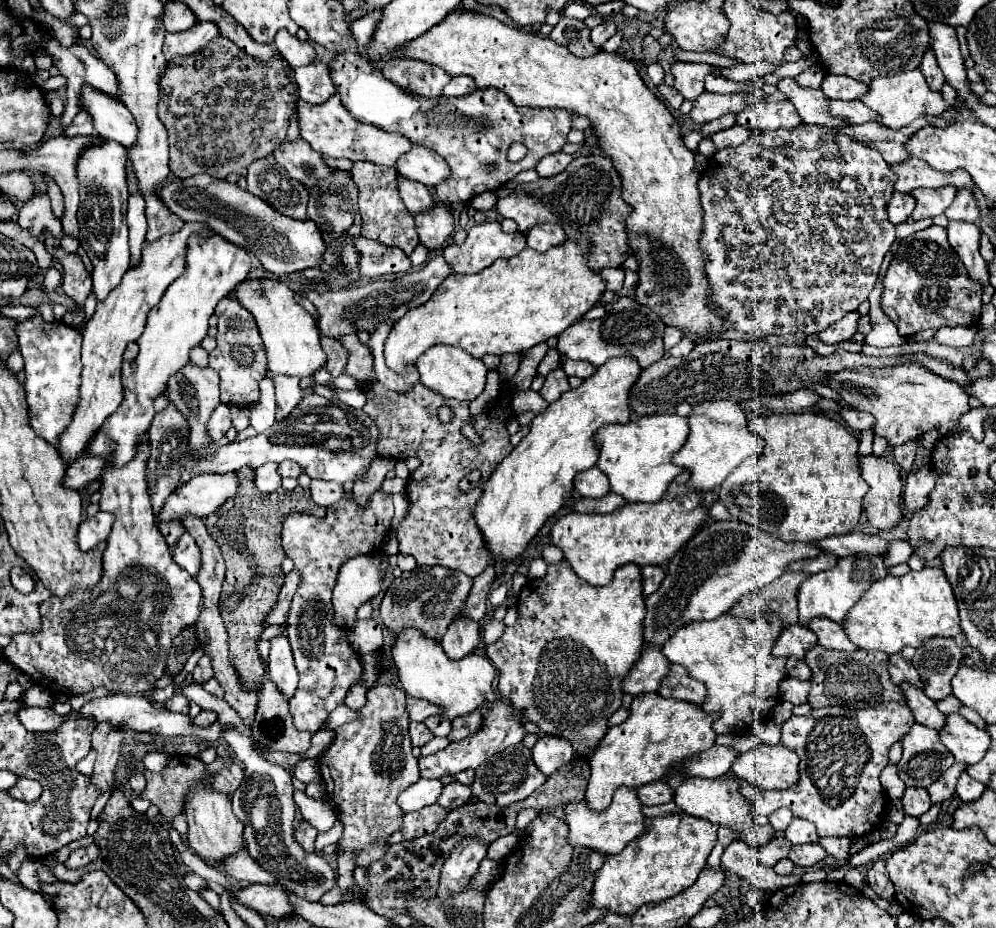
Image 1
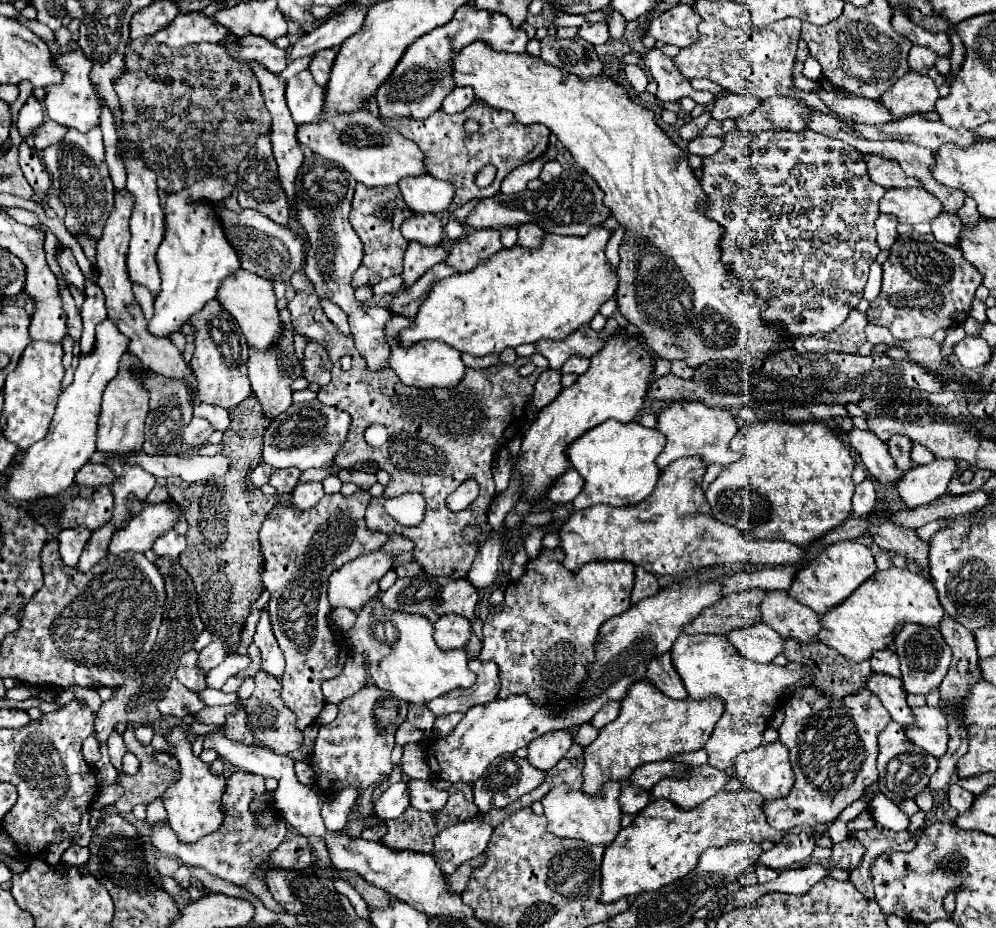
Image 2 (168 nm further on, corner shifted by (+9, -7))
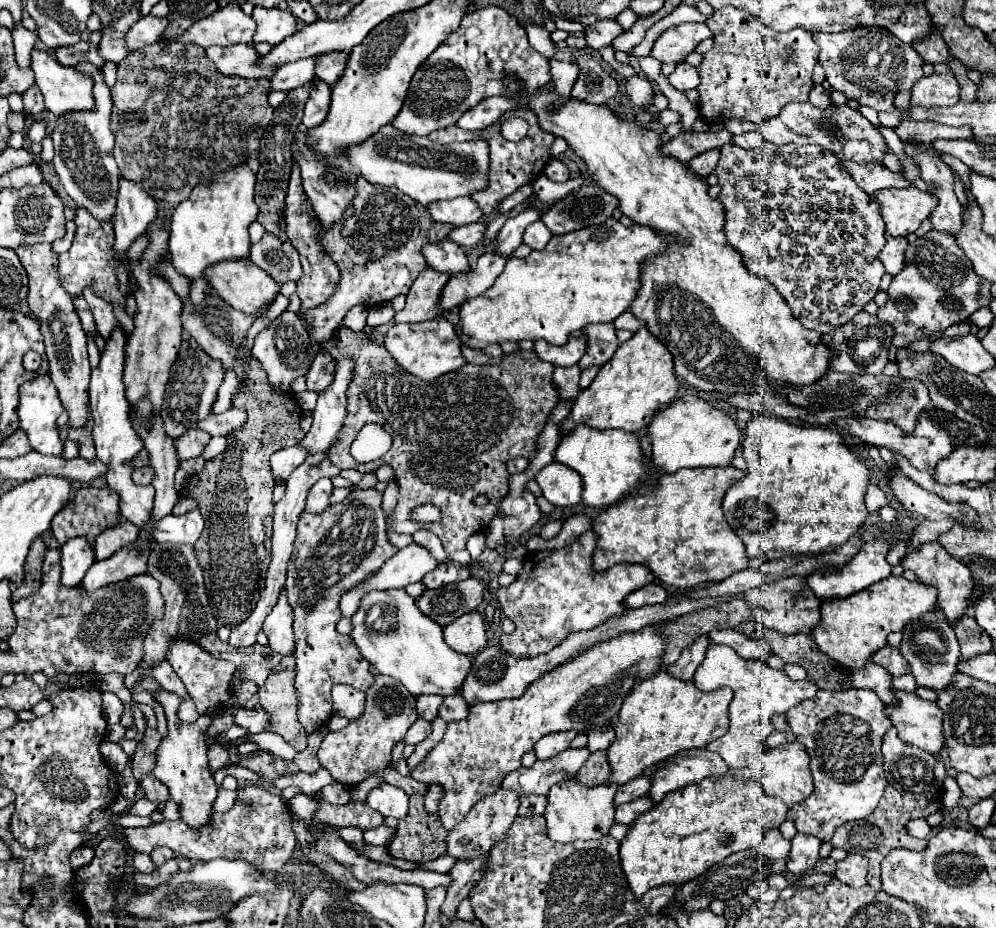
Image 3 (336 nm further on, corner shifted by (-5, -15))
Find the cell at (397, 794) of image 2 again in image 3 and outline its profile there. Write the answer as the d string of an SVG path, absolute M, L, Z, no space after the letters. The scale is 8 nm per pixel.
M380 784L374 790L368 792L366 804L380 812L382 816L392 816L392 818L404 818L408 812L408 794L396 786Z

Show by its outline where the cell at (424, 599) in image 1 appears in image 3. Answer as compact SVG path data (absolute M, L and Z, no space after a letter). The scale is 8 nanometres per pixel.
M470 576L468 580L454 582L438 590L426 590L416 600L416 604L428 618L438 622L440 626L446 626L458 616L476 610L484 600L484 592L486 584Z

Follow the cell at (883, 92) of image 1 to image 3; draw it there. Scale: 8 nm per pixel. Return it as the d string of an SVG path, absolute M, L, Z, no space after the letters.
M954 72L924 76L912 88L912 104L918 106L954 106L960 102L960 84Z

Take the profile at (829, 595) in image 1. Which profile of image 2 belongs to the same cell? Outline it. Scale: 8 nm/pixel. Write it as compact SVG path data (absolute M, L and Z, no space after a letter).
M858 540L836 542L828 546L820 556L810 560L794 578L794 584L788 590L788 596L798 600L800 604L812 608L820 616L826 614L830 608L842 604L862 582L876 574L876 562L868 546L860 544Z

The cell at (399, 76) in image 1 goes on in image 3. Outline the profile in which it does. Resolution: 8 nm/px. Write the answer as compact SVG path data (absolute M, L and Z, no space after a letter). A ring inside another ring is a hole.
M488 6L488 8L482 8L482 10L474 10L474 12L468 12L462 22L460 22L460 28L456 32L452 32L422 64L420 68L416 70L412 82L410 82L410 90L408 90L408 96L406 96L406 102L400 110L400 114L394 118L394 126L400 130L400 132L406 132L406 134L418 134L418 136L428 136L430 132L434 130L440 130L440 128L448 128L448 126L454 126L458 122L458 118L474 108L478 102L482 102L484 98L490 98L490 96L512 96L512 94L518 94L522 92L528 92L528 90L536 90L536 88L542 88L544 84L548 84L552 80L550 76L550 60L544 58L542 54L538 54L530 44L528 44L528 36L526 36L526 30L520 26L520 22L510 16L504 8L498 8L498 6ZM506 78L514 78L512 84L504 86L504 80Z

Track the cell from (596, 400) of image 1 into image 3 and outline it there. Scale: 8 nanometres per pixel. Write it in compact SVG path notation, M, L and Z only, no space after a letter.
M640 328L628 342L620 344L612 360L600 368L592 384L586 390L580 390L570 416L562 424L562 430L566 434L578 424L588 424L602 430L622 428L626 432L636 432L648 426L658 408L672 402L678 386L672 354L664 348L664 344L660 344L660 340L656 342L646 328Z

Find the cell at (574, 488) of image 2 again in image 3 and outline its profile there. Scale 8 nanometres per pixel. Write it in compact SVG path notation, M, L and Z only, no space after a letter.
M552 460L534 476L542 496L554 506L574 506L582 500L582 480L576 470Z

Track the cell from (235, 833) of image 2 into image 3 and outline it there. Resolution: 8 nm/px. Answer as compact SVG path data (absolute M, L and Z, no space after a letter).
M258 786L240 788L234 808L224 814L214 814L212 824L204 824L204 828L188 828L184 820L166 820L146 828L122 828L122 834L128 846L138 852L150 854L154 846L168 846L174 854L188 858L190 862L210 862L216 858L246 858L262 872L282 870L282 866L292 858L292 852L296 848L292 816L286 802L276 792Z

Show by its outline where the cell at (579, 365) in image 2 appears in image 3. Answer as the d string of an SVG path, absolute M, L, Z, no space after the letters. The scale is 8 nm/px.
M614 322L588 324L582 330L588 336L588 348L586 348L584 356L580 358L580 368L588 368L588 366L594 366L594 364L596 366L606 364L612 358L612 354L616 352L616 348L618 348Z

